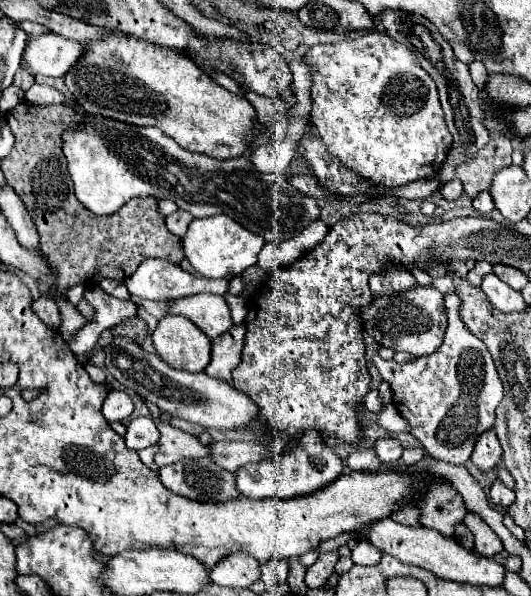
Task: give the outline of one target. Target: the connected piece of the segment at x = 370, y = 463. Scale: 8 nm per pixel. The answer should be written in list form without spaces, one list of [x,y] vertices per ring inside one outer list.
[[[356,449],[348,455],[346,459],[346,467],[348,469],[358,469],[358,471],[376,471],[382,467],[392,467],[392,465],[380,465],[380,461],[376,461],[376,455],[372,449]]]

